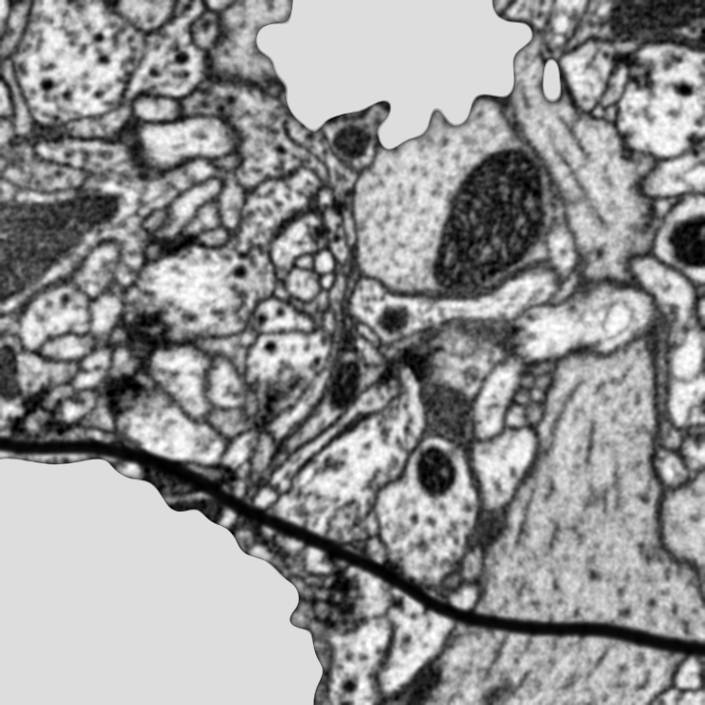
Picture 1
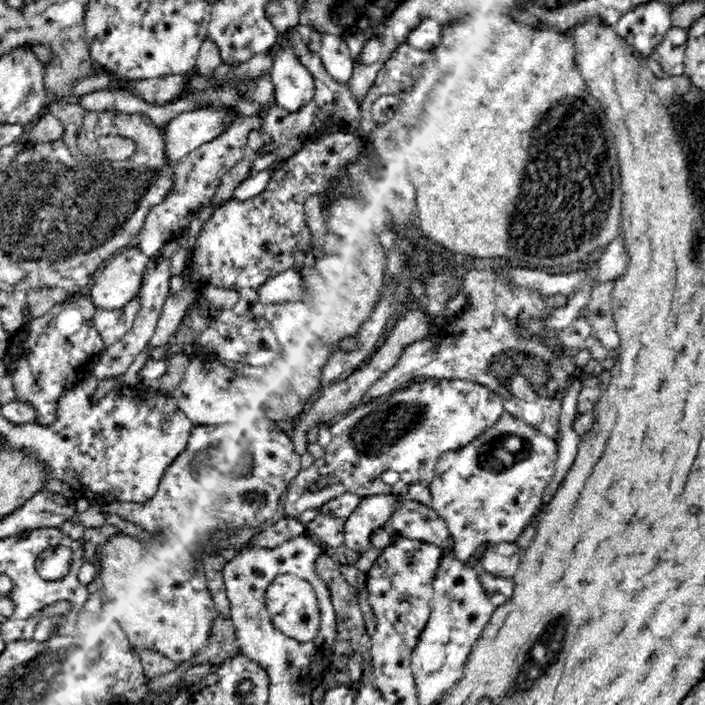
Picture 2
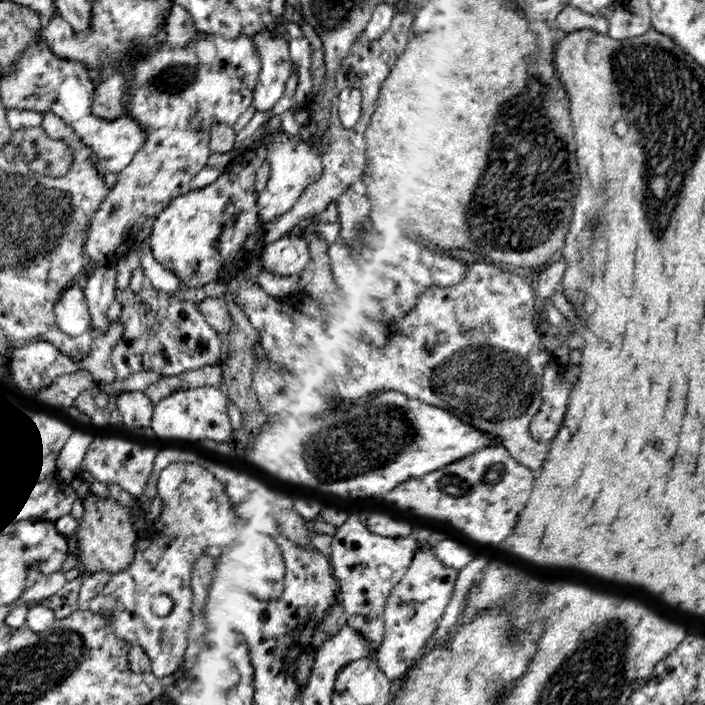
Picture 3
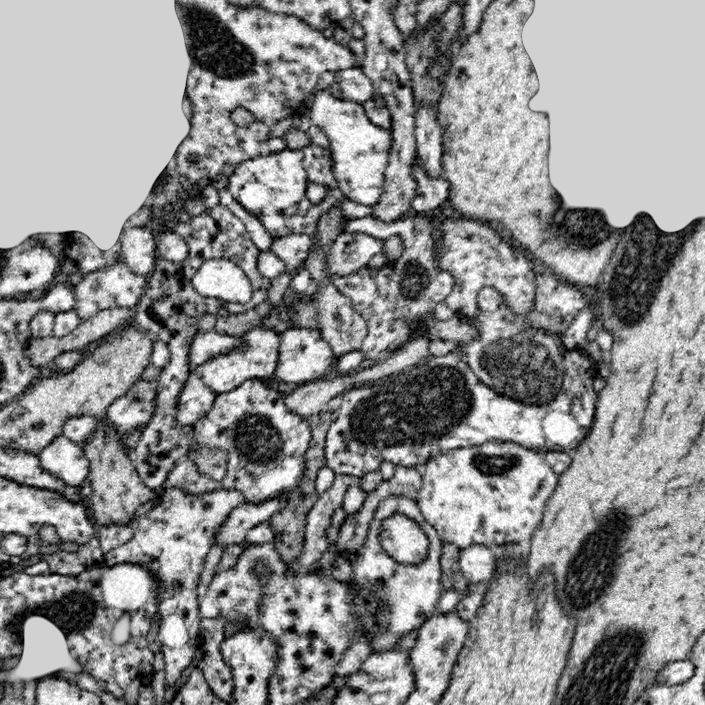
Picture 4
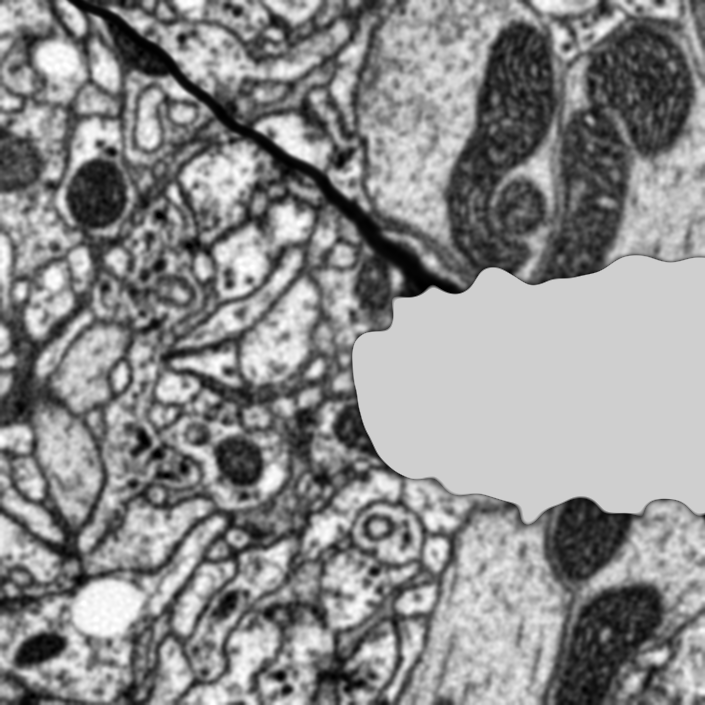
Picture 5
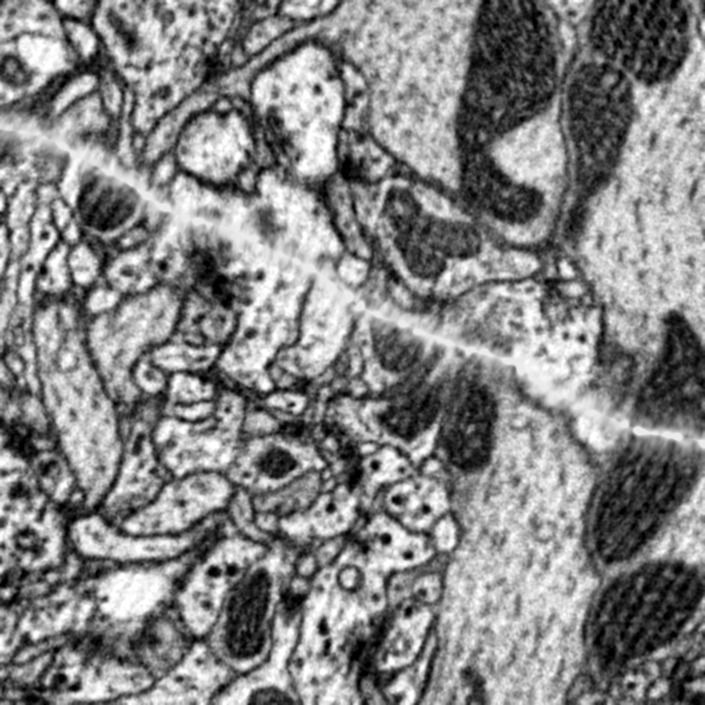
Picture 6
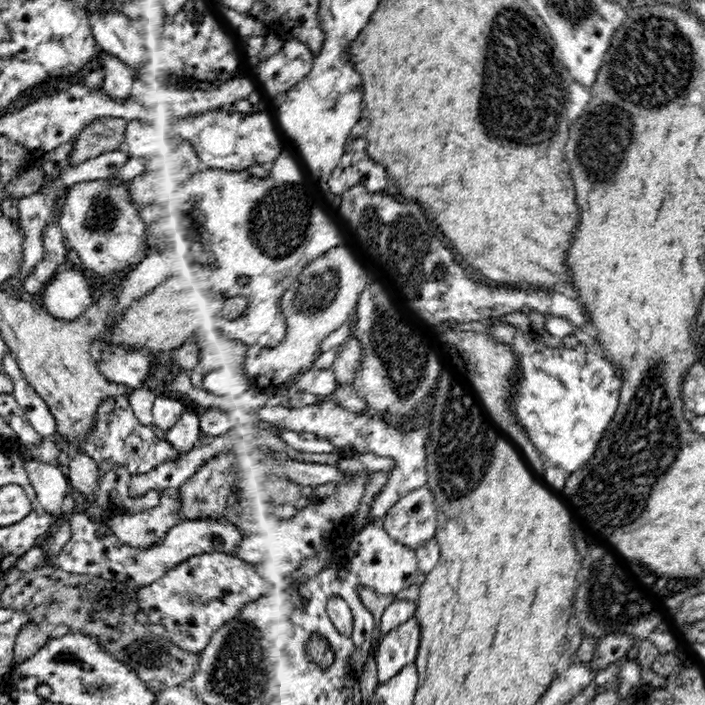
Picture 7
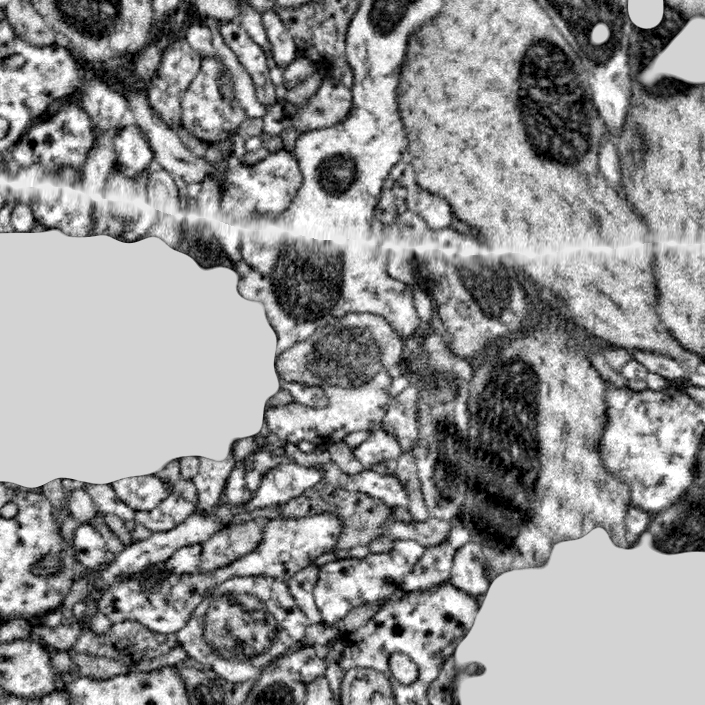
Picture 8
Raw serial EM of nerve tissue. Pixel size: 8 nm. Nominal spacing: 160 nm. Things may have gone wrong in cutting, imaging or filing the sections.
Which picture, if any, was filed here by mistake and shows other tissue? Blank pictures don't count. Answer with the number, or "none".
none

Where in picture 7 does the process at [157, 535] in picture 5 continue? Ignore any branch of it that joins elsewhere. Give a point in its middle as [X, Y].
[141, 530]

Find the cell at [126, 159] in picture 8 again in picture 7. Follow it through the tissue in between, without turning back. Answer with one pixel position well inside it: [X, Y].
[119, 80]

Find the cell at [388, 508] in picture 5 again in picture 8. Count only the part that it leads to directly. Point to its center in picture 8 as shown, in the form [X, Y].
[469, 573]

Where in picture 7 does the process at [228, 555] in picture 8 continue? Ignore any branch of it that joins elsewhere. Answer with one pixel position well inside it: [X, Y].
[206, 496]

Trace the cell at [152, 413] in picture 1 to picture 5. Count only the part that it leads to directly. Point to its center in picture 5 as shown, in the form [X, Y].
[174, 388]

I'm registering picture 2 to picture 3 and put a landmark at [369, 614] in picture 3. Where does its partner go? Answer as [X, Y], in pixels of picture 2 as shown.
[395, 653]

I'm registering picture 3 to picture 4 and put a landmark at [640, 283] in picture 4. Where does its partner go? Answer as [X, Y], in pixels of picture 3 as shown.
[591, 264]

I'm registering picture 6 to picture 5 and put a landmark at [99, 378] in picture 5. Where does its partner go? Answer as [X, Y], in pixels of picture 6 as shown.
[119, 371]

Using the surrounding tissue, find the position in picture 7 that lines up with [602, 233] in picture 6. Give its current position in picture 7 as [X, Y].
[592, 272]

